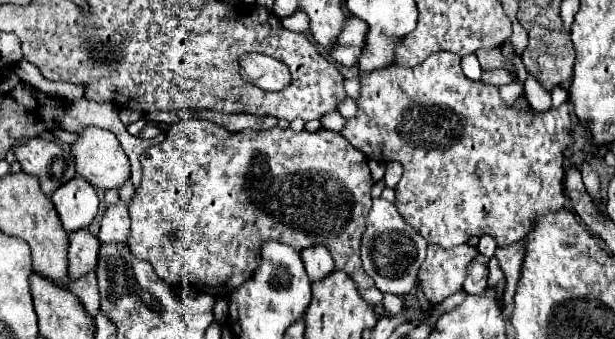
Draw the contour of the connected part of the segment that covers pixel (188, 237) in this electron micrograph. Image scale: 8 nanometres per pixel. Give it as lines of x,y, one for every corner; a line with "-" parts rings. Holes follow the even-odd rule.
186,119
174,123
166,139
148,147
140,161
142,181
128,203
132,221
128,245
132,253
148,261
166,283
186,285
196,289
196,293
208,293
212,297
226,297
252,277
256,265
260,265
258,247
264,241
278,241
296,251
320,243
330,249
336,269
348,273
356,283
360,297
370,305
380,305
382,293
372,285
372,277
364,273
358,247
364,233
364,215
368,205
372,205
370,189
374,181
366,157
358,149
352,149
340,133
328,129
294,133
292,129
284,131
280,127
230,133
212,121
-
172,231
182,231
182,237
168,239

